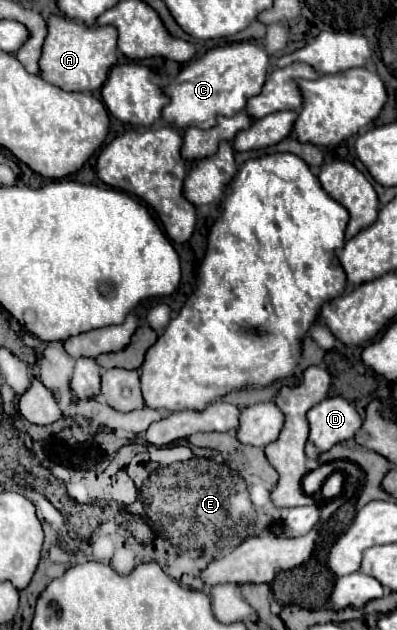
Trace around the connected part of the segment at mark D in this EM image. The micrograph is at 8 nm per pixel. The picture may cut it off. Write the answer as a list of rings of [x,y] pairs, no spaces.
[[[327,397],[323,399],[321,403],[317,403],[315,407],[309,409],[307,413],[307,421],[309,421],[309,441],[307,441],[307,447],[305,447],[305,453],[307,453],[307,459],[311,461],[319,461],[319,455],[329,451],[333,445],[341,443],[341,441],[347,441],[351,439],[359,427],[361,427],[361,417],[355,409],[355,405],[343,397]]]

